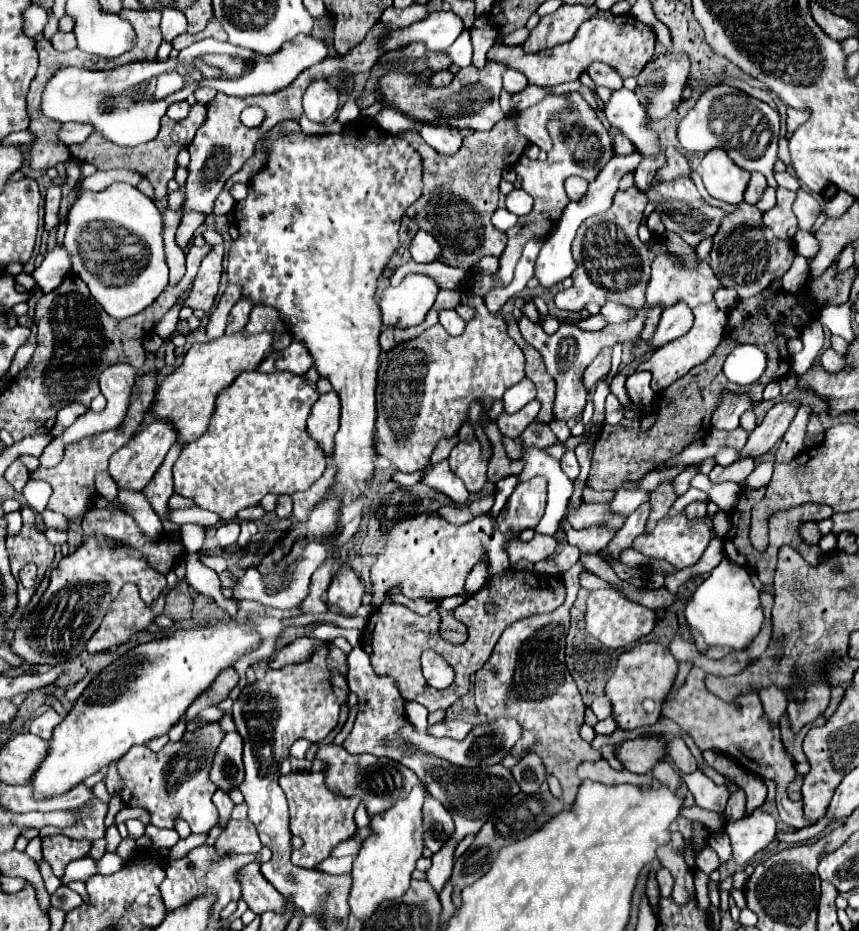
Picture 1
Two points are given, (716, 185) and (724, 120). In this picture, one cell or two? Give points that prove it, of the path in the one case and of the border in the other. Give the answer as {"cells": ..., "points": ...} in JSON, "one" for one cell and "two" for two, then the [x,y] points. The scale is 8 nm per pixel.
{"cells":"two","points":[[704,154],[717,147],[724,148],[729,153],[729,157],[737,165],[740,165],[740,168],[745,168],[751,173]]}

